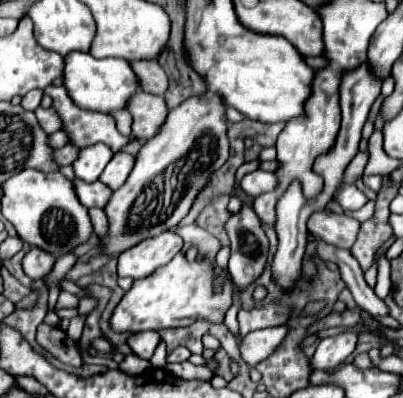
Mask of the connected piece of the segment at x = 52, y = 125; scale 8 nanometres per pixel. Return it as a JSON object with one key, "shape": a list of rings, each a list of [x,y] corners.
{"shape":[[[38,107],[38,109],[36,109],[36,119],[38,119],[40,127],[42,127],[48,135],[54,133],[54,131],[58,131],[58,129],[62,127],[62,123],[58,123],[58,115],[56,115],[54,111],[50,111],[50,109]]]}

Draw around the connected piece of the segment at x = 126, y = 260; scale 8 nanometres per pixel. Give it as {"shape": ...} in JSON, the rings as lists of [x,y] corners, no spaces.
{"shape":[[[174,231],[146,239],[118,257],[118,277],[130,277],[134,281],[144,279],[158,267],[166,265],[180,249],[182,237]]]}

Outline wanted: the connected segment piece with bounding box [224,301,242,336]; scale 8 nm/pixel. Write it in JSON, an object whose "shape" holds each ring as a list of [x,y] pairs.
{"shape":[[[236,301],[235,304],[233,304],[230,309],[226,312],[224,323],[230,330],[230,332],[236,336],[240,335],[239,331],[239,324],[237,320],[237,314],[238,311],[240,311],[242,307],[240,307],[240,301]]]}

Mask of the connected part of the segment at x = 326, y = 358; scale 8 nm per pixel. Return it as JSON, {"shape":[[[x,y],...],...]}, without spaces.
{"shape":[[[342,333],[342,335],[332,335],[332,337],[324,337],[314,355],[308,359],[308,365],[312,371],[320,369],[320,371],[332,371],[336,367],[340,367],[346,357],[352,355],[354,347],[356,347],[358,335],[356,333]]]}

